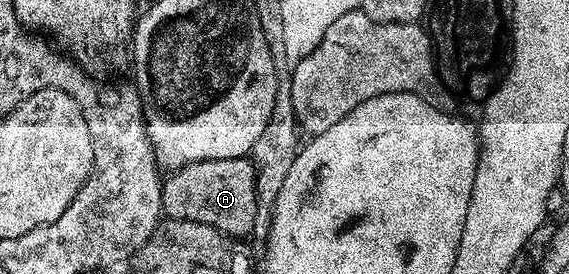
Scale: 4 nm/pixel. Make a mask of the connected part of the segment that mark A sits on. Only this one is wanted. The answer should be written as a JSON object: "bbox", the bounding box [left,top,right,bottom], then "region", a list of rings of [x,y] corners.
{"bbox":[161,158,257,236],"region":[[[252,158],[204,159],[170,170],[161,184],[161,209],[170,219],[206,223],[224,235],[252,236],[257,216],[257,169]]]}

